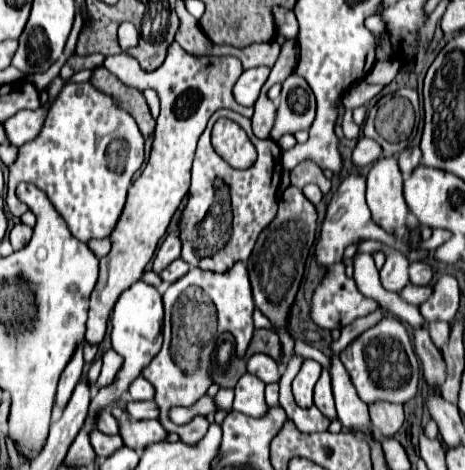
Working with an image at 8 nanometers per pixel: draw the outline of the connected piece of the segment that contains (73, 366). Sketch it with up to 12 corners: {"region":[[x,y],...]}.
{"region":[[83,346],[67,364],[59,380],[55,408],[63,410],[81,378]]}

